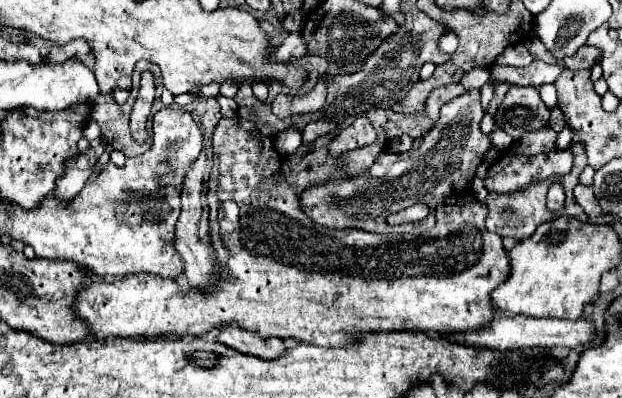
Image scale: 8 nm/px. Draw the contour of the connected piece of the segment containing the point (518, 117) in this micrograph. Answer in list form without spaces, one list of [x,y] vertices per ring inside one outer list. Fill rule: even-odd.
[[[512,85],[498,109],[496,125],[514,139],[520,139],[526,133],[546,127],[548,119],[550,107],[544,105],[536,87]]]

